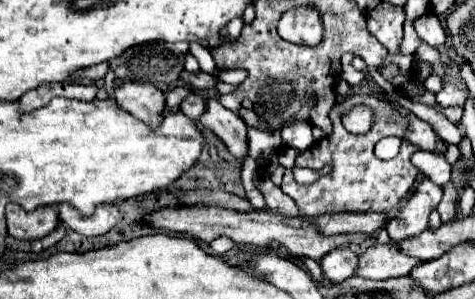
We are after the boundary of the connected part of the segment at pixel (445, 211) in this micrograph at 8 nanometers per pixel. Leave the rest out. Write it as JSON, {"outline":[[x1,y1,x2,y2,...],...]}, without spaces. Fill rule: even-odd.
{"outline":[[452,186,446,188,446,194,442,198,442,202,438,204,438,212,442,220,454,220,456,218,456,192,452,190]]}

